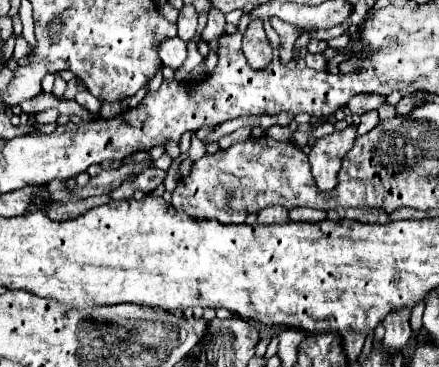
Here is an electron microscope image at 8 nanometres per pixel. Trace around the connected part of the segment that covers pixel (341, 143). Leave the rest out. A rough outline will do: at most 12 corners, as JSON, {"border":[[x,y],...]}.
{"border":[[348,124],[310,150],[310,166],[322,190],[337,185],[342,158],[352,150],[356,126]]}

